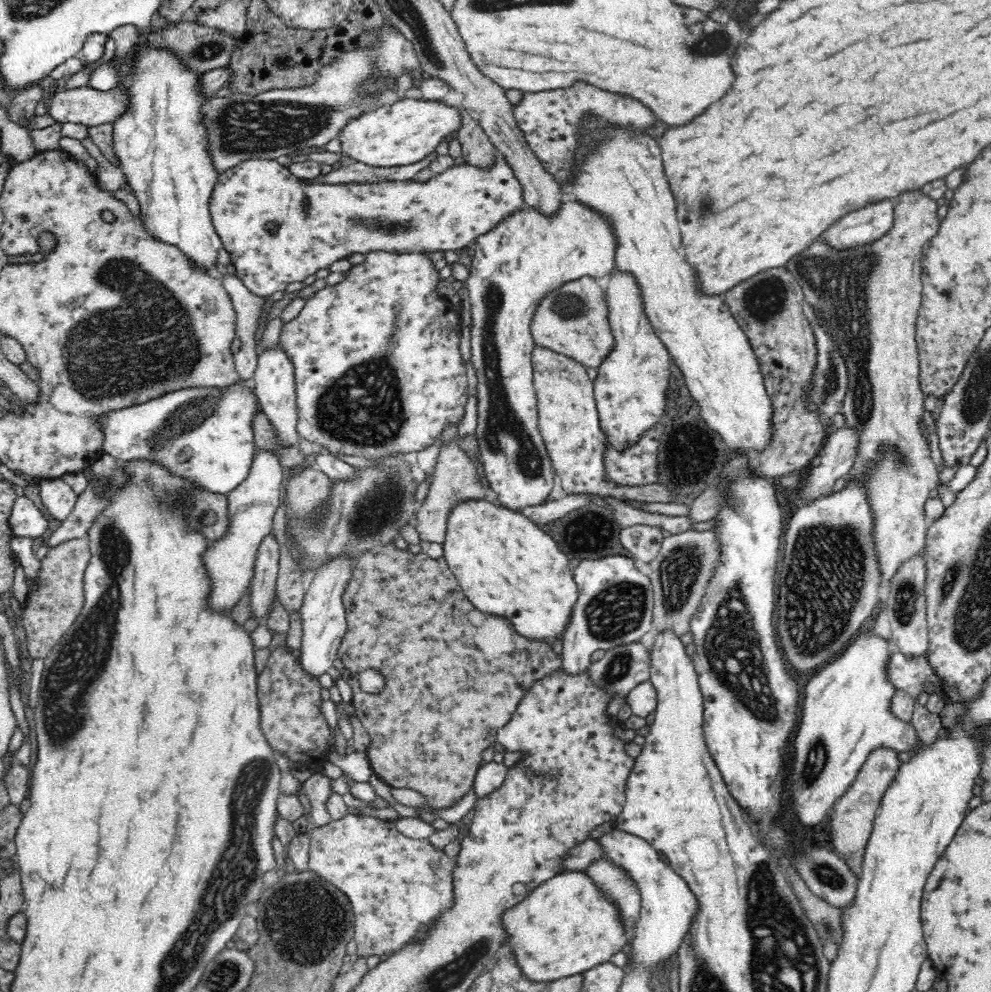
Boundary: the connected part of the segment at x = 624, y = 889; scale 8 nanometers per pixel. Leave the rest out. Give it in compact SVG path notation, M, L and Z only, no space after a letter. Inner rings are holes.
M606 856L590 862L584 871L592 882L618 910L620 923L626 934L634 933L637 920L641 919L642 896L633 878L616 862Z

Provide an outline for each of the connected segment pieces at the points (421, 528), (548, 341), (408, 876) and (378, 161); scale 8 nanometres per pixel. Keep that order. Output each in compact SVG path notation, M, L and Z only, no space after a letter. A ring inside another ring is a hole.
M454 436L442 446L427 496L417 508L414 527L422 541L443 544L447 533L448 517L452 509L466 501L486 498L486 490L478 481L476 467L467 452L464 452L463 447L459 445L459 440L458 436Z
M589 276L566 282L561 288L546 294L530 324L534 344L572 358L584 366L598 368L614 349L605 294L595 278Z
M348 814L340 820L333 820L329 822L327 826L315 828L311 835L311 846L308 857L309 871L318 873L322 878L330 881L336 888L340 889L345 896L350 900L353 912L354 912L354 936L353 939L356 942L355 958L368 958L375 954L381 956L387 953L395 953L402 950L406 945L423 939L433 928L437 920L446 914L446 911L454 908L454 883L453 883L453 872L457 865L457 857L450 858L443 848L436 848L428 839L414 839L408 838L402 835L398 831L398 826L395 820L388 819L383 820L378 817L372 817L369 815L360 814Z
M404 97L392 105L383 105L351 120L339 134L342 141L342 152L354 161L363 162L368 166L406 166L424 160L450 134L458 132L462 126L462 110L446 105L440 100L414 99Z

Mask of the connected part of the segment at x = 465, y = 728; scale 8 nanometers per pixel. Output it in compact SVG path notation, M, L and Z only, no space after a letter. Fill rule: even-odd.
M394 544L390 545L378 545L376 549L372 549L370 552L361 554L361 557L354 563L352 571L352 576L350 580L346 582L344 594L342 594L342 604L344 605L347 631L342 639L340 648L337 652L337 658L339 658L344 664L343 672L346 674L346 680L352 689L352 699L351 704L354 706L354 717L360 720L362 727L368 732L370 736L370 746L366 750L366 756L370 761L373 773L378 775L379 778L383 779L390 787L394 788L408 788L416 790L426 799L428 799L427 808L434 808L438 810L440 808L446 808L452 806L456 801L460 800L473 786L475 782L475 777L479 767L481 766L480 761L482 760L482 752L484 748L493 745L497 740L497 730L502 728L514 714L517 709L519 702L522 697L525 697L527 690L541 678L548 676L550 673L560 669L562 657L555 654L550 643L546 641L534 641L529 642L528 639L520 637L520 652L516 650L516 654L520 654L522 662L524 662L524 674L518 676L516 682L500 682L502 678L496 678L500 672L496 668L496 658L488 658L484 656L480 650L476 650L476 640L474 636L480 632L480 628L484 630L484 622L486 620L494 620L493 614L483 613L478 610L474 605L468 602L467 597L458 582L458 579L454 576L453 570L446 563L444 558L432 559L422 552L419 554L413 554L411 551L402 550L396 547ZM436 602L438 602L438 608L444 606L444 616L426 616L422 610L434 610L436 612ZM374 669L376 672L380 671L380 674L385 676L386 686L382 688L378 694L372 694L371 692L364 692L360 686L359 674L363 670Z

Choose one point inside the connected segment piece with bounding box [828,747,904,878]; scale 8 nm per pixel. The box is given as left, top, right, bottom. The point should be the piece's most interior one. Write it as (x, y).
(851, 820)

